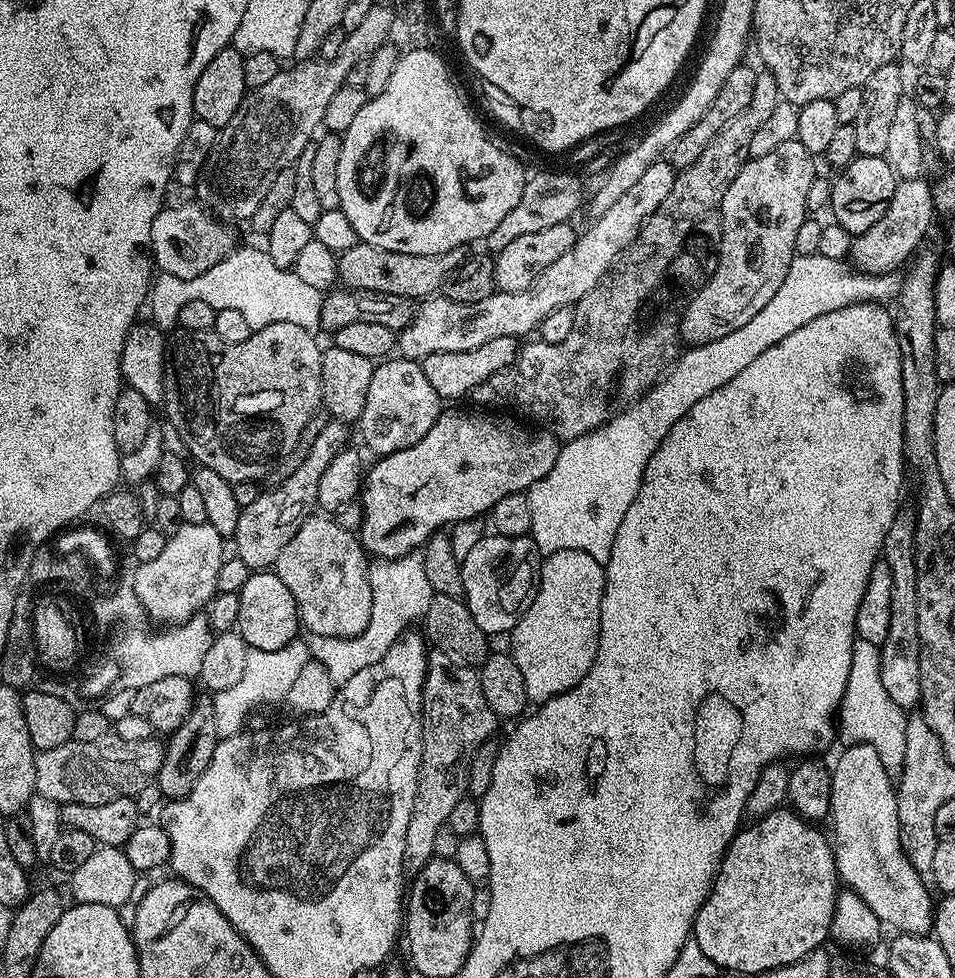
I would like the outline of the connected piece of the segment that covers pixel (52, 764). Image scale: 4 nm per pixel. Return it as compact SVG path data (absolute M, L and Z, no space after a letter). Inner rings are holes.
M114 734L98 742L70 739L54 750L36 753L36 791L59 804L101 804L114 798L135 797L155 781L164 761L165 745L153 738L146 742L124 742Z

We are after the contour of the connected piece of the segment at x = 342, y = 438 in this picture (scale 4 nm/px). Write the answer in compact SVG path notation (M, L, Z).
M329 419L326 426L322 426L322 434L310 446L310 454L306 454L306 462L286 478L277 488L268 488L261 491L258 498L250 506L240 509L238 526L234 543L236 543L235 555L251 570L268 570L275 565L278 554L282 554L282 546L298 534L302 522L313 515L317 507L318 478L326 471L326 466L334 462L334 458L342 449L349 447L349 425L343 420Z

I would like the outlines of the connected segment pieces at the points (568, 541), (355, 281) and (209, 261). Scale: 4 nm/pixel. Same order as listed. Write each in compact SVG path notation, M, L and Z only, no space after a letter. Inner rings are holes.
M819 254L793 255L790 270L786 270L786 278L782 278L782 286L778 286L774 298L770 298L770 302L766 302L766 306L762 306L762 310L758 310L758 314L754 314L750 322L743 324L739 330L726 334L726 338L697 344L681 351L676 357L676 363L669 367L650 391L633 400L623 412L613 416L601 428L569 440L561 447L554 466L550 466L550 474L533 484L526 493L532 515L530 535L536 541L537 548L544 554L558 550L582 550L590 554L590 558L607 565L610 550L614 546L614 534L618 534L618 526L622 526L622 518L626 518L626 510L630 510L630 502L634 502L638 494L638 486L654 450L658 450L668 431L686 415L690 406L706 398L706 394L714 394L714 390L726 386L726 382L730 382L734 374L746 370L746 366L750 366L750 362L754 362L754 358L758 358L762 350L770 350L774 342L782 342L782 338L786 338L786 334L794 334L798 326L814 322L814 318L830 314L830 310L842 310L851 304L888 302L888 299L891 301L894 296L892 279L888 274L872 276L868 272L857 272L844 260L826 258Z
M357 242L353 248L339 253L338 280L343 287L378 290L382 294L402 294L414 302L423 301L444 287L444 280L466 258L464 248L455 248L446 254L398 254L378 246Z
M176 204L161 208L154 218L152 227L152 259L160 272L174 274L178 278L194 278L210 266L214 266L223 256L237 247L238 241L225 221L217 218L205 205Z

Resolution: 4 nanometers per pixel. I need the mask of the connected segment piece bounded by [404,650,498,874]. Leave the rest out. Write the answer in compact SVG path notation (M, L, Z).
M432 650L420 703L420 737L422 762L418 786L414 794L414 810L410 810L410 826L406 826L404 866L415 874L433 859L434 837L446 827L454 806L468 792L468 771L472 756L495 732L498 718L490 710L482 694L475 667L455 664L446 654Z

